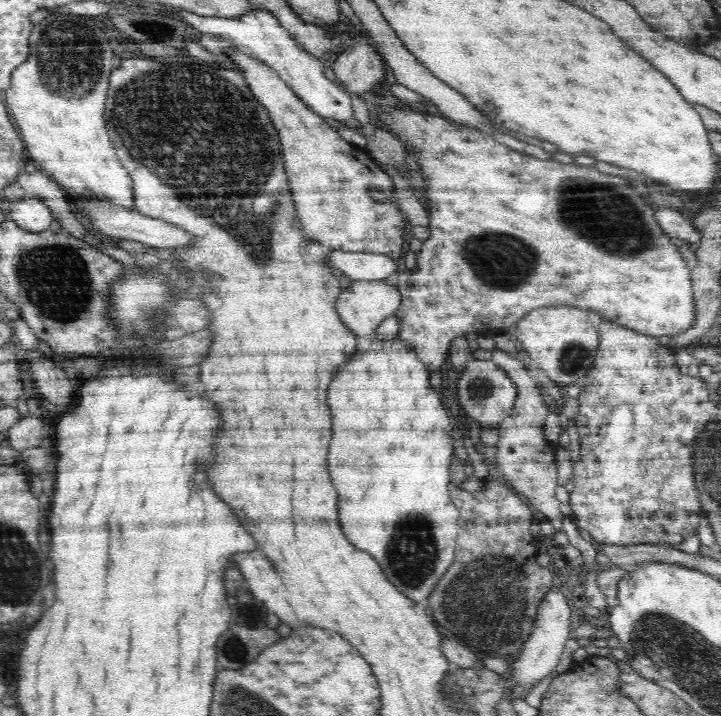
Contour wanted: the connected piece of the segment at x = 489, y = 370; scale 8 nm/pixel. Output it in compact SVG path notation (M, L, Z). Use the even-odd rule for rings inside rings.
M472 360L463 365L457 381L457 394L462 411L478 422L481 428L497 428L513 412L517 392L514 381L496 363Z

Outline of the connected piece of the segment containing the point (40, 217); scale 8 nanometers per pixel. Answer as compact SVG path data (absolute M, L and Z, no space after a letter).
M25 194L22 200L18 200L9 205L8 209L10 213L10 218L18 227L24 228L24 231L30 232L42 232L50 229L51 222L54 217L52 217L52 213L50 213L49 208L43 204L42 200L40 200L37 196L32 198Z

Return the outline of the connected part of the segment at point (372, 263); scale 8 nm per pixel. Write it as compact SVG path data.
M342 248L333 249L327 256L327 266L340 270L350 280L380 280L388 278L401 267L402 260L390 258L386 254L353 253Z

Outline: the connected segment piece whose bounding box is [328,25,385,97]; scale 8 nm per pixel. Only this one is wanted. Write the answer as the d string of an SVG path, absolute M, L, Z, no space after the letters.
M352 25L351 30L357 32L359 41L356 46L345 50L344 54L338 55L328 61L338 80L336 84L341 86L352 96L368 97L382 78L385 78L384 63L378 49L362 38L362 32Z

